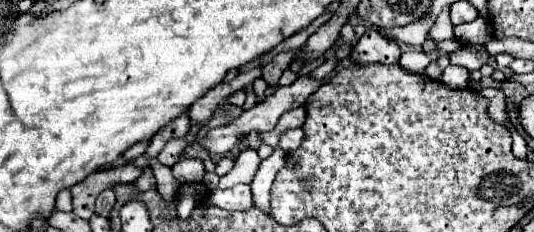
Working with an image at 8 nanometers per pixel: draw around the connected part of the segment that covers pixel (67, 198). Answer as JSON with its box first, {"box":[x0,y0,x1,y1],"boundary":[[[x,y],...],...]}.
{"box":[55,189,72,212],"boundary":[[[64,189],[57,195],[55,209],[63,212],[72,211],[72,196],[70,189]]]}

